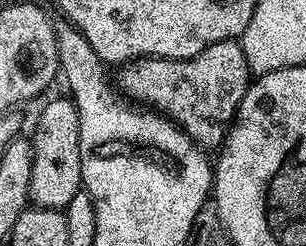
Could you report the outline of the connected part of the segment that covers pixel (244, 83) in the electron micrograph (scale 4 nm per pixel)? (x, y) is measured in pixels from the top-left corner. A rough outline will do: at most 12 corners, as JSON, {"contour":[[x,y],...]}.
{"contour":[[241,43],[123,67],[123,96],[199,148],[226,139],[252,73]]}

